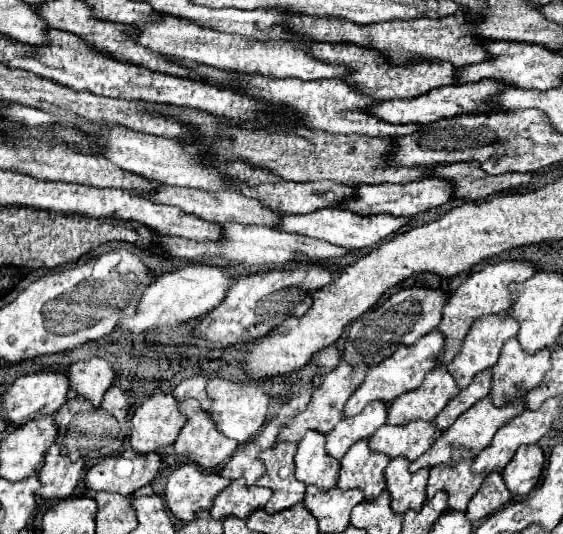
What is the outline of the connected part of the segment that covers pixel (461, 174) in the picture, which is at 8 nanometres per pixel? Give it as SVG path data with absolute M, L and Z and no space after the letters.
M453 162L453 164L435 164L439 168L439 178L447 180L453 188L453 198L461 200L483 200L495 192L519 190L533 182L533 174L499 174L491 176L473 162Z

